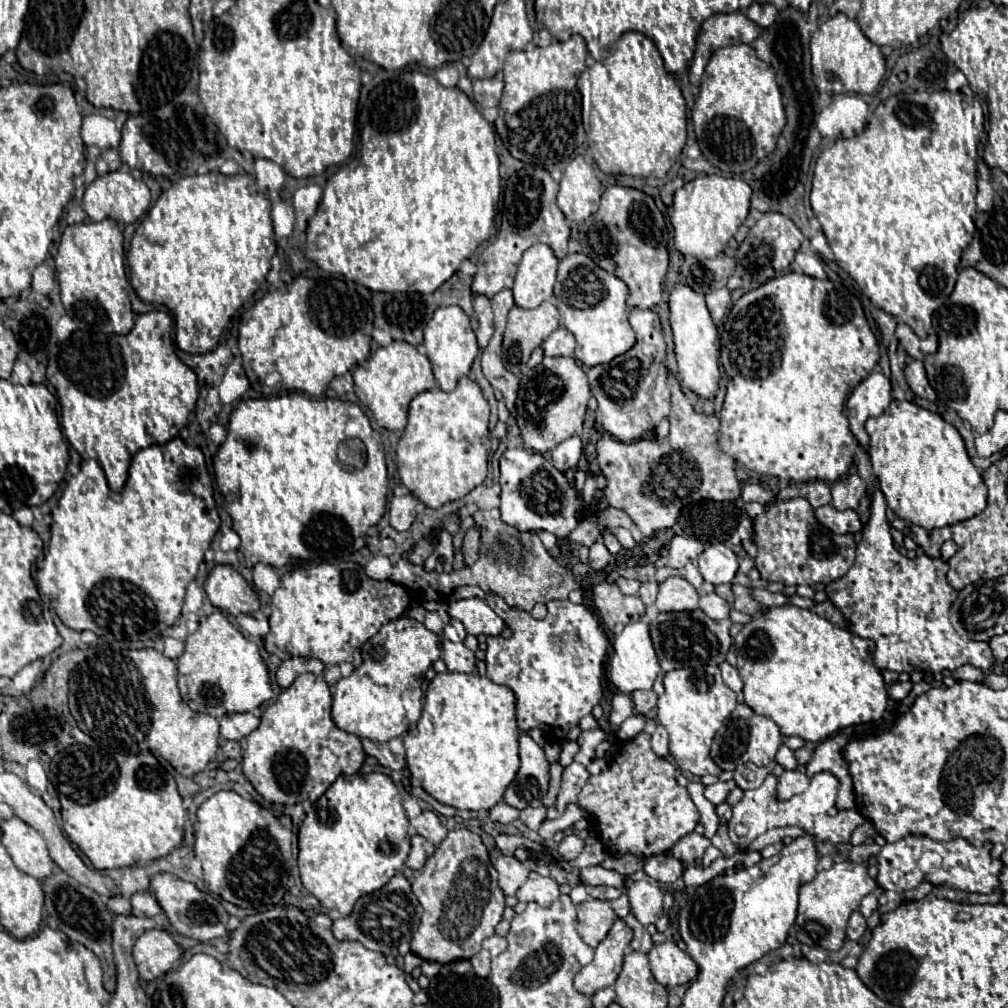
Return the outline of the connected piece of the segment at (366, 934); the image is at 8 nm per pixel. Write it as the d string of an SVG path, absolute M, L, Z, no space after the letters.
M397 873L395 877L389 879L387 885L383 885L379 891L371 895L363 895L349 917L333 921L333 935L343 941L343 939L355 939L361 945L365 945L371 951L381 951L381 953L391 953L399 947L401 941L409 941L411 935L415 933L415 927L419 927L423 909L419 907L419 901L415 899L409 881Z

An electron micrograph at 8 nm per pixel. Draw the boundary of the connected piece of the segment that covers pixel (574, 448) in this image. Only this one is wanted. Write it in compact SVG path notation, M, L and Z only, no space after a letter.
M571 437L567 441L563 441L559 447L555 447L551 451L551 461L559 471L567 471L567 469L575 469L579 463L579 457L583 455L583 443L579 437Z

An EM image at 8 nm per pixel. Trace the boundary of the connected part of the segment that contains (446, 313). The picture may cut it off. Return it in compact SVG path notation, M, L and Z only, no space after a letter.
M457 305L441 307L441 309L435 311L435 315L431 317L431 321L425 325L423 333L425 333L423 343L425 343L425 349L427 349L427 357L431 361L433 375L437 379L439 387L443 391L453 391L457 387L459 377L469 375L471 363L473 363L473 359L479 353L479 345L477 345L477 339L475 339L473 329L471 329L469 317Z

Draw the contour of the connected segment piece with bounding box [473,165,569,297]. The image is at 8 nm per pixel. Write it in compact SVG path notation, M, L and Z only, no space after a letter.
M529 165L517 173L513 173L507 181L503 193L503 211L501 211L501 231L497 233L495 241L485 245L479 257L479 271L473 279L473 293L485 293L493 297L501 289L513 287L513 279L517 273L519 259L527 247L533 243L547 243L553 247L555 255L563 259L567 255L567 241L569 241L569 225L565 221L563 211L557 207L557 191L559 183L549 177L549 173L539 165Z

